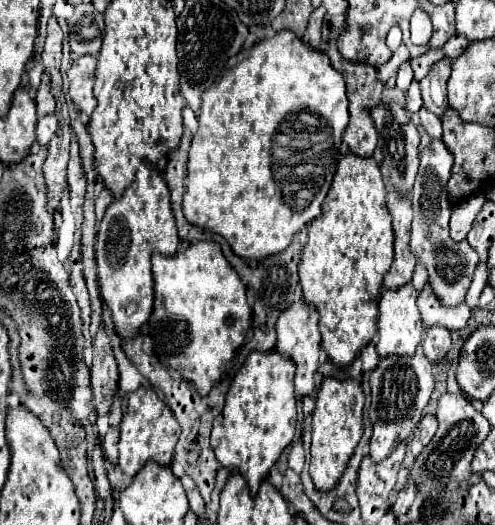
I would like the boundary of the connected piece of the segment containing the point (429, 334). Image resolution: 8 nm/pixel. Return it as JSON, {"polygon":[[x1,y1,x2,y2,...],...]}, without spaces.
{"polygon":[[438,326,428,328,426,334,424,334,424,340,422,340,424,354,426,354,426,358,428,358,430,362,438,362,440,358,444,358,446,352,450,350,450,344,452,344,450,330,438,328]]}

